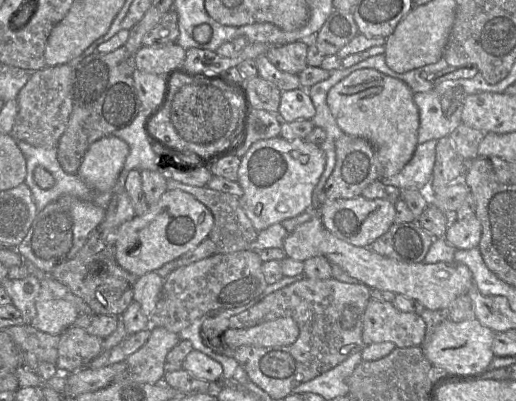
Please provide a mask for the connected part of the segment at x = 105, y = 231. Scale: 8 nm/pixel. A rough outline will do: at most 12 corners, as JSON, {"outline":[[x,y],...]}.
{"outline":[[126,191],[70,260],[49,276],[94,314],[121,316],[138,277],[115,259],[135,217]]}

